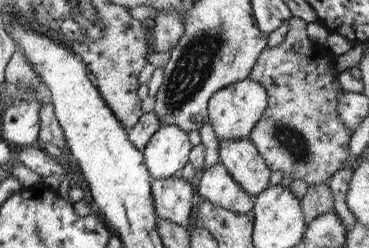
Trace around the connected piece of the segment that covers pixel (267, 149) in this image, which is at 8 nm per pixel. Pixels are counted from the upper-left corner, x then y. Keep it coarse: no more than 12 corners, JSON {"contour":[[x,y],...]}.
{"contour":[[291,16],[248,76],[267,105],[247,139],[284,182],[346,165],[330,60]]}

